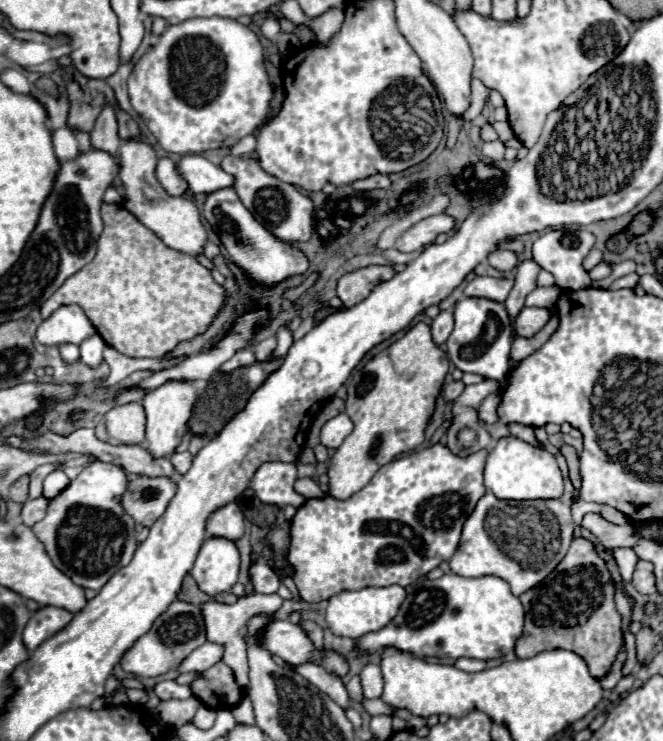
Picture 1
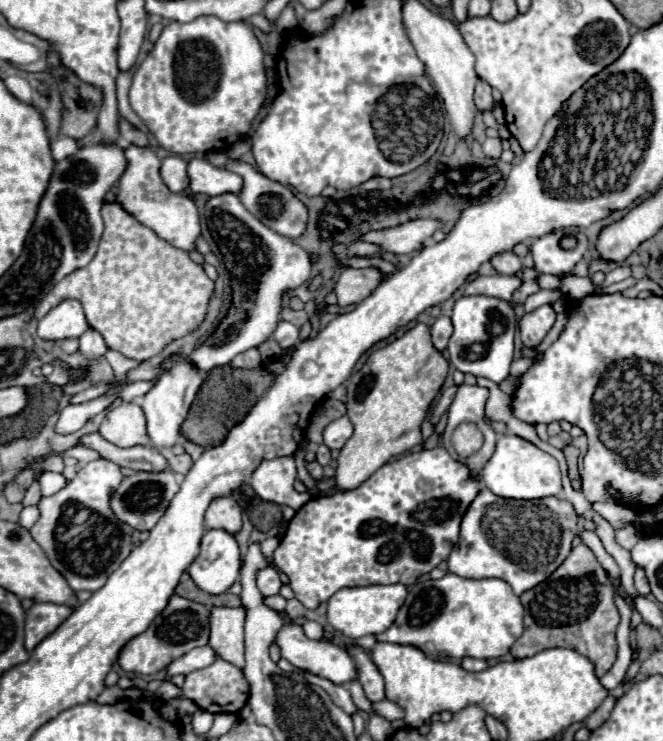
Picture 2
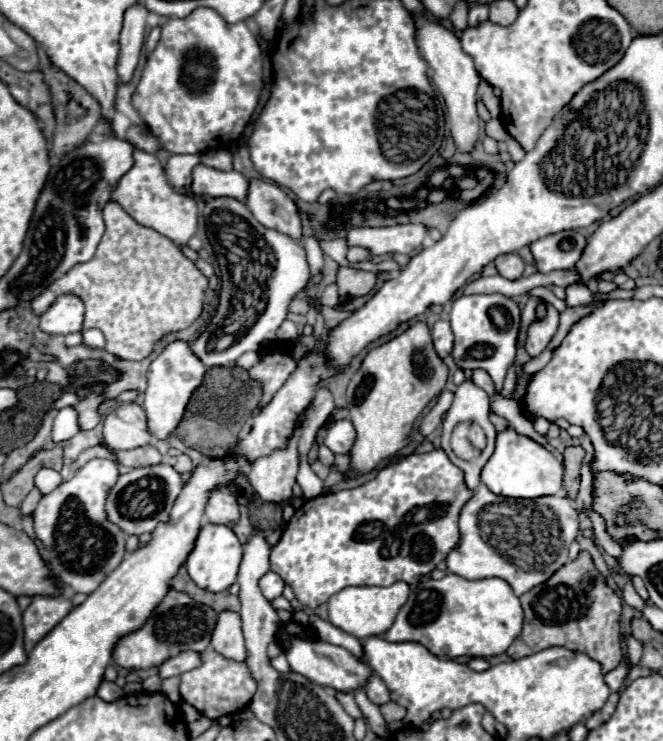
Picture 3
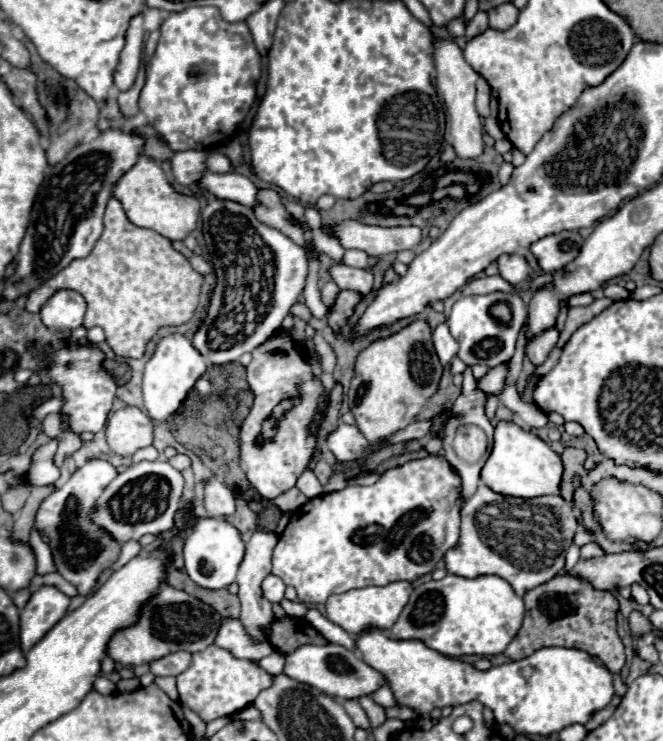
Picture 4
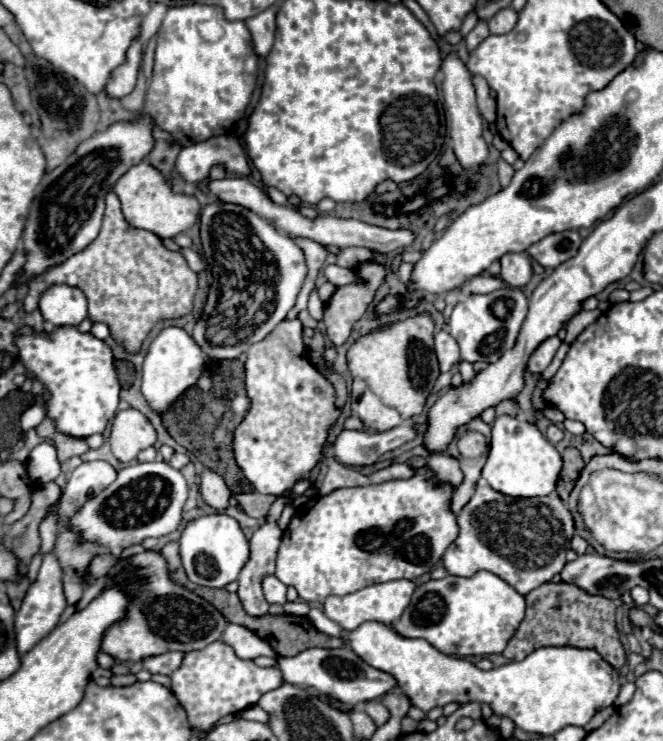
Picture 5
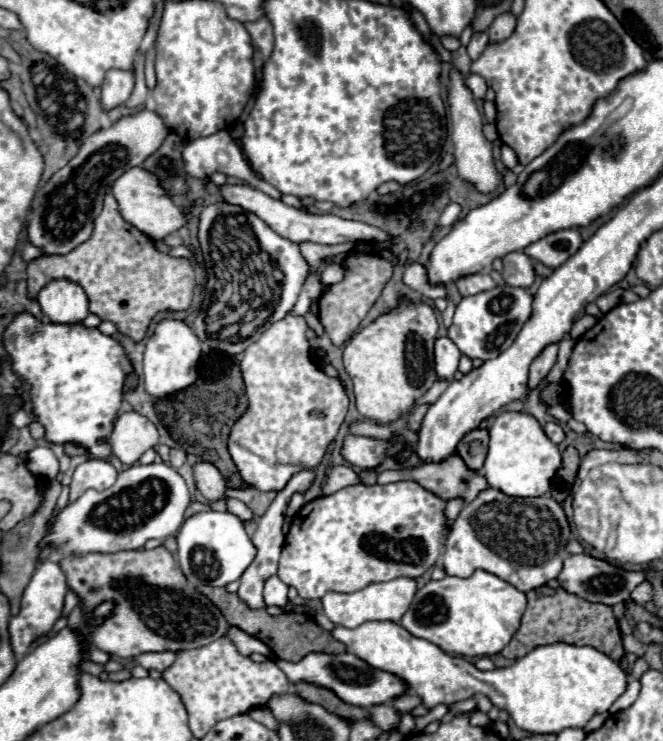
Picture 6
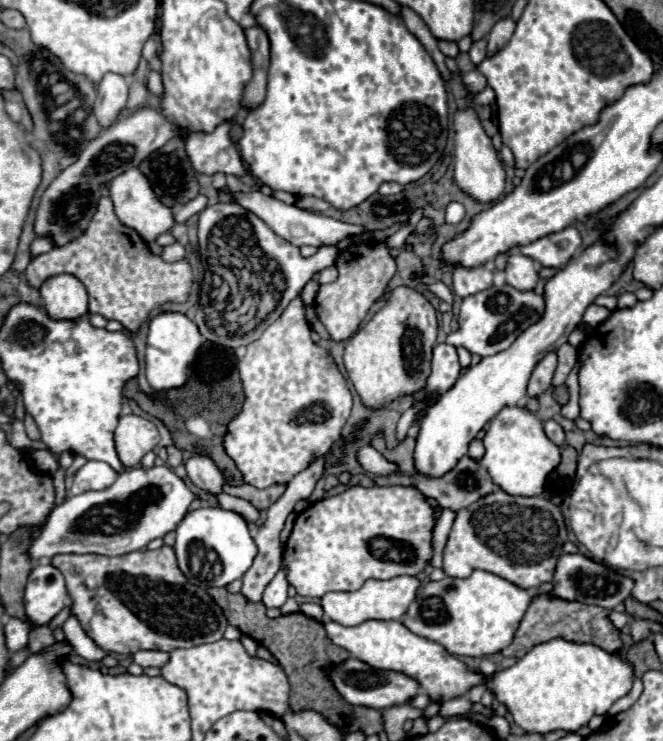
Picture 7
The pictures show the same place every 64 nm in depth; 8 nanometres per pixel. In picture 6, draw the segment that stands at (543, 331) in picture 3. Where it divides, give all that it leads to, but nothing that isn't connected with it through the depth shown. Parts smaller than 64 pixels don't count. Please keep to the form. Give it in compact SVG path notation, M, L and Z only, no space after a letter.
M548 344L548 348L544 348L544 352L540 352L540 356L536 356L536 360L530 364L530 388L536 388L546 378L546 374L556 362L556 352L558 344Z

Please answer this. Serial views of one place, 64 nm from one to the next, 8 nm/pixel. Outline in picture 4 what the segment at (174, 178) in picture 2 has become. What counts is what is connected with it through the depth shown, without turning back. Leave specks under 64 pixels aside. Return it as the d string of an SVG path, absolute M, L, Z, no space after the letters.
M184 150L172 156L172 174L178 184L194 186L206 170L206 150Z

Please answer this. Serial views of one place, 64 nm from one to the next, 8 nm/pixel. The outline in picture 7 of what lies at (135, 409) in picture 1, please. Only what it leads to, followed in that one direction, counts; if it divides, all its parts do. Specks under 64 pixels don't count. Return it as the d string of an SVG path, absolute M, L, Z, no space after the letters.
M136 414L120 416L114 432L114 442L118 458L126 468L138 466L142 456L150 452L158 444L158 440L160 434L150 420L140 418Z

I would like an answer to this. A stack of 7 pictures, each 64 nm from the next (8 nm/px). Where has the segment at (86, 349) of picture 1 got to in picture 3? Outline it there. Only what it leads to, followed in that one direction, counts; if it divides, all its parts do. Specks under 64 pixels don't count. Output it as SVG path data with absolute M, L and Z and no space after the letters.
M92 328L92 330L84 330L84 332L82 332L82 344L88 346L88 348L102 350L104 344L106 344L106 340L104 340L104 334L102 334L100 330Z

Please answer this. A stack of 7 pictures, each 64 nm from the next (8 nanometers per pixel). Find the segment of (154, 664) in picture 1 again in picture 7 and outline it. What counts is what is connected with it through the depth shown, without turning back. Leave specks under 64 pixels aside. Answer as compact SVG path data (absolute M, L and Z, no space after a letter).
M162 546L158 550L128 552L124 556L100 556L100 554L82 554L82 556L56 556L52 564L64 574L66 588L70 594L72 614L80 620L84 632L106 652L116 654L136 654L138 650L164 650L172 652L176 648L192 648L208 642L216 642L224 636L228 626L226 616L216 606L206 588L194 586L180 572L176 564L174 550Z

